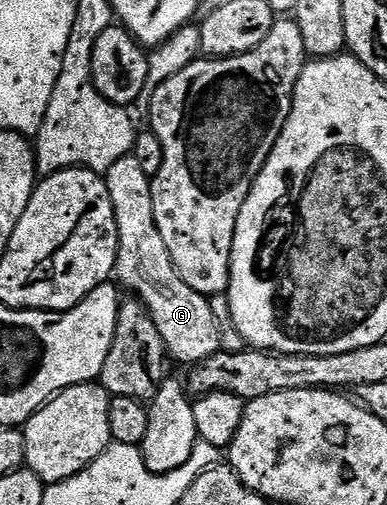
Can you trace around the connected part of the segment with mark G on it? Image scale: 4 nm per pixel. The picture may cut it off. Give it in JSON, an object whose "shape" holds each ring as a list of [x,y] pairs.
{"shape":[[[129,156],[118,160],[106,175],[110,200],[114,204],[114,216],[118,224],[118,256],[116,257],[115,277],[120,277],[119,285],[131,292],[150,312],[154,324],[158,324],[158,336],[164,341],[164,348],[169,359],[176,362],[195,364],[210,356],[221,353],[220,324],[211,310],[210,301],[205,295],[194,292],[182,276],[174,268],[174,260],[170,260],[170,252],[166,252],[166,243],[162,241],[162,232],[158,232],[158,224],[154,224],[154,200],[152,199],[152,178],[142,172],[138,160]]]}

